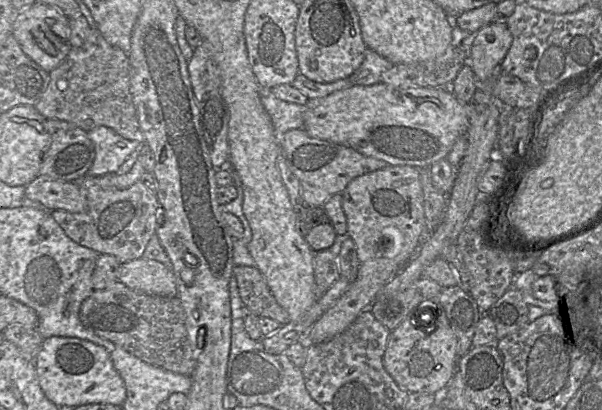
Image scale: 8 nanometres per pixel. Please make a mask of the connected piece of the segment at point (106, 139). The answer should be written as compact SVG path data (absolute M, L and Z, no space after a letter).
M104 126L87 133L95 148L94 162L88 172L93 177L118 172L121 165L141 145L138 141L128 140Z

